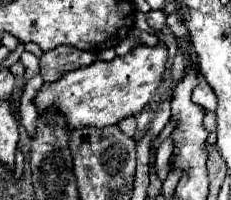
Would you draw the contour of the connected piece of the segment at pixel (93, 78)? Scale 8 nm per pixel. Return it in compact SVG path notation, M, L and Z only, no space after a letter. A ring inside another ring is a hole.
M164 43L156 47L138 45L124 57L114 57L112 61L94 61L92 65L64 73L58 81L44 85L42 91L34 97L34 105L44 109L62 109L66 113L70 129L78 127L108 127L116 125L126 117L138 115L144 105L156 95L164 69L168 61L168 49Z

